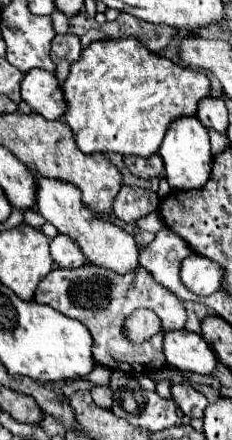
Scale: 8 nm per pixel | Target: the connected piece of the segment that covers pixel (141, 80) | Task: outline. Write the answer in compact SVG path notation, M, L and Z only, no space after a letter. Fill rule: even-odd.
M132 36L92 42L70 66L62 88L68 104L64 122L72 128L82 152L118 152L140 158L156 154L168 126L182 116L196 116L198 102L210 96L210 80L204 72L158 56Z

